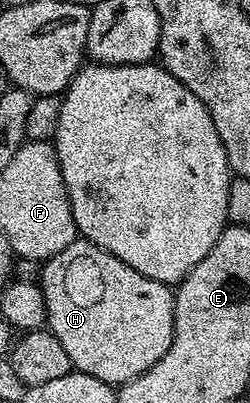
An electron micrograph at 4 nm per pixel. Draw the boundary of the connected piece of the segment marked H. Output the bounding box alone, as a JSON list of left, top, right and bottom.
[41,238,175,385]

